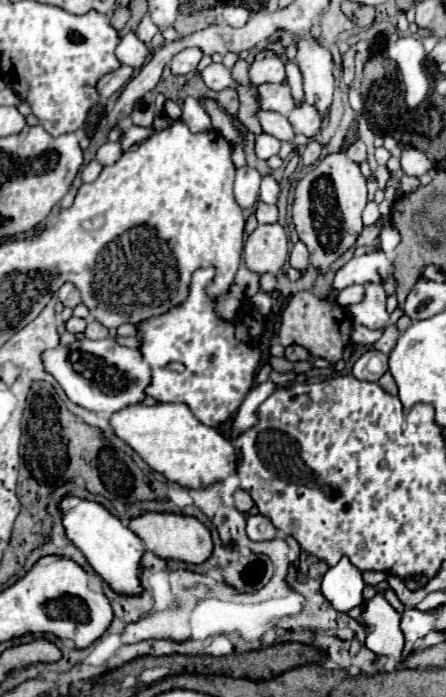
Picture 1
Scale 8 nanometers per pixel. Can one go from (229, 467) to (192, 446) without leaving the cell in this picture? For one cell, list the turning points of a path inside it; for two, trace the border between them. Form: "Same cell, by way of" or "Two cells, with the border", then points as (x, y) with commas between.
Same cell, by way of (210, 463)

